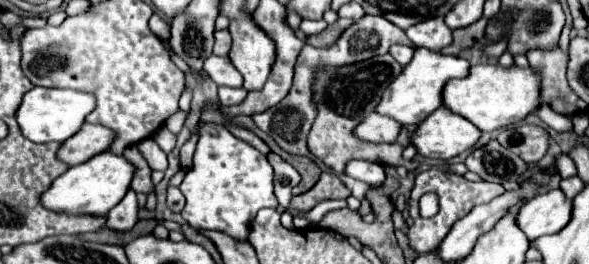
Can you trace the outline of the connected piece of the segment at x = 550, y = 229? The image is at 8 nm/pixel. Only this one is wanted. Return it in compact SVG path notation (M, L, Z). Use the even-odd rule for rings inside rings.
M556 188L528 200L518 212L518 226L528 240L534 240L544 234L560 232L568 224L570 212L572 200L566 198L560 188Z

